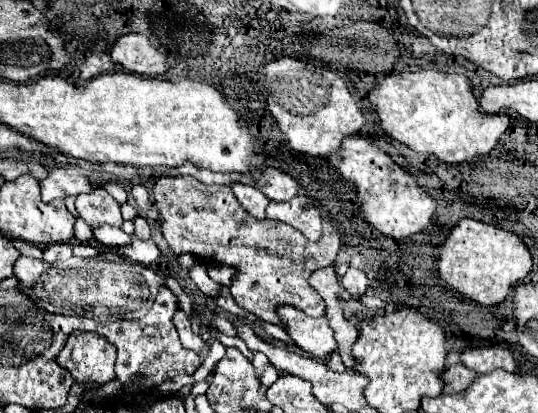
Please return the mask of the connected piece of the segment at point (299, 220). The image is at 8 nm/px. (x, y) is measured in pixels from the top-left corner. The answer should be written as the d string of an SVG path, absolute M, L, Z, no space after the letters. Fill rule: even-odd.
M295 196L287 202L269 202L267 218L293 226L311 242L321 238L321 212L307 196Z

